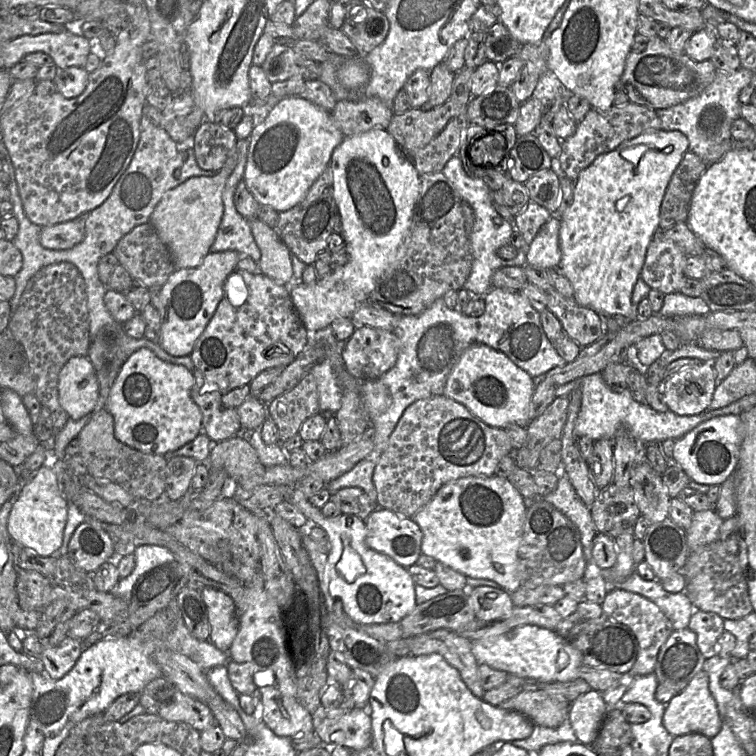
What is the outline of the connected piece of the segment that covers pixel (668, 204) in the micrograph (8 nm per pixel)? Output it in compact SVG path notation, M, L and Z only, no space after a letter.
M687 151L675 169L660 206L659 229L687 222L695 186L708 165L693 152Z

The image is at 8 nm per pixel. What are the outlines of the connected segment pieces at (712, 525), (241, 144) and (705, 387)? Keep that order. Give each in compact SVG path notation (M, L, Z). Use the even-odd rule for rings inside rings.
M713 510L695 511L693 513L691 525L687 529L690 555L700 547L719 540L723 521Z
M249 139L238 140L236 148L239 152L239 160L225 183L222 194L223 217L210 252L236 251L242 256L247 256L258 263L261 253L254 240L249 221L237 212L233 202L236 187L240 181L243 181Z
M715 361L683 367L663 384L662 401L670 412L693 416L709 409L717 385Z

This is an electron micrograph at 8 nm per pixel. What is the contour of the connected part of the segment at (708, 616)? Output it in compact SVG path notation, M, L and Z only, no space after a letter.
M697 610L688 624L697 636L700 651L707 656L717 656L716 644L724 631L724 619L712 612Z

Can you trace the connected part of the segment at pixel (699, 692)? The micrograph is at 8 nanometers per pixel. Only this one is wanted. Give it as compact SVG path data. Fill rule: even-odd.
M705 670L695 676L681 693L666 704L663 715L663 725L674 737L700 734L712 739L721 731L723 723L723 711L710 692L708 672Z

